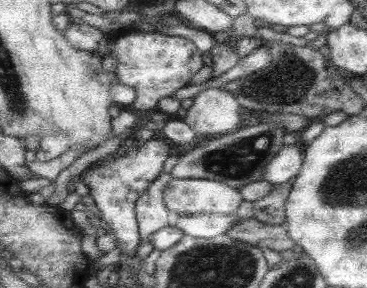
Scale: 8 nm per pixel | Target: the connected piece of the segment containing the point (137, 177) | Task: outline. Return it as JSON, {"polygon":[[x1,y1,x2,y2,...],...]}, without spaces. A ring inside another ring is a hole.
{"polygon":[[150,139,137,148,127,150,123,157,95,161,95,164,85,168,79,175,79,178,85,181,89,189,88,194,99,210,100,220,109,227,110,234,116,241,116,247,119,248,121,259,139,260,135,256,140,237,134,216,134,203,141,192,159,175,168,155,169,150,166,144]]}

